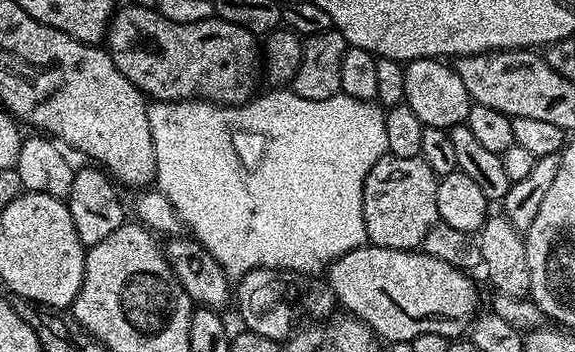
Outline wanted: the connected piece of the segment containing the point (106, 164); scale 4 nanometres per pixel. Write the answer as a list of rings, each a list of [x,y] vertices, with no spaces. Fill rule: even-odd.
[[[65,32],[60,36],[69,45],[59,48],[52,61],[42,67],[46,71],[46,81],[40,81],[40,91],[32,91],[30,111],[16,116],[19,122],[44,130],[49,136],[59,139],[65,146],[72,146],[96,159],[103,168],[119,183],[144,189],[155,182],[157,153],[154,151],[153,135],[150,131],[148,101],[140,89],[114,66],[114,61],[103,46],[84,44]]]

